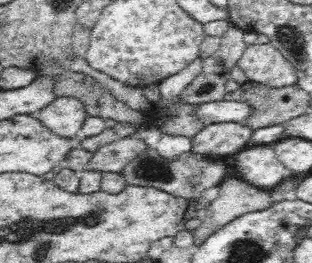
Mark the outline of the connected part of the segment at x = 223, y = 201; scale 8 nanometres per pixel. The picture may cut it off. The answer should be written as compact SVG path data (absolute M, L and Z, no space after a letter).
M230 175L220 183L220 192L201 214L201 224L192 231L194 244L201 245L213 232L240 215L264 211L273 206L269 189L257 189L239 177Z

